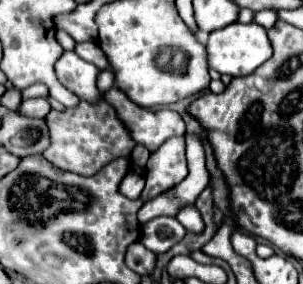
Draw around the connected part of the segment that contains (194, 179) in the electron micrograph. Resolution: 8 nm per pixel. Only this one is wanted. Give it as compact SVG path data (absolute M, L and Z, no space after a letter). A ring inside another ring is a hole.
M185 134L187 138L187 162L189 162L189 174L187 178L177 184L175 188L167 190L165 194L159 194L157 198L149 200L139 210L139 222L145 224L159 216L177 216L181 208L193 204L197 196L205 190L209 184L209 174L205 170L205 154L203 144L195 135Z

